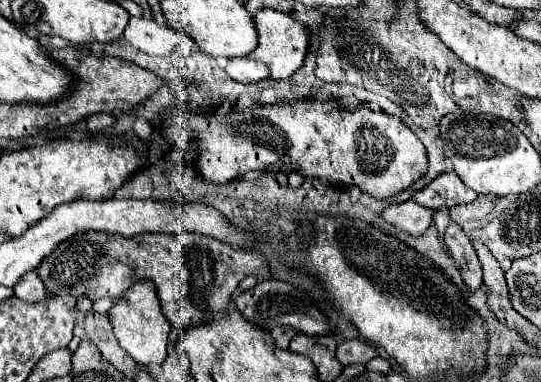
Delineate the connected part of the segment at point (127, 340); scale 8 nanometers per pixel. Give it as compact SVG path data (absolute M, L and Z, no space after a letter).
M149 279L133 283L131 289L125 291L123 299L117 299L115 305L109 309L107 315L119 345L141 365L161 365L167 355L167 335L169 335L169 321L161 313L161 305L155 293L155 285Z

